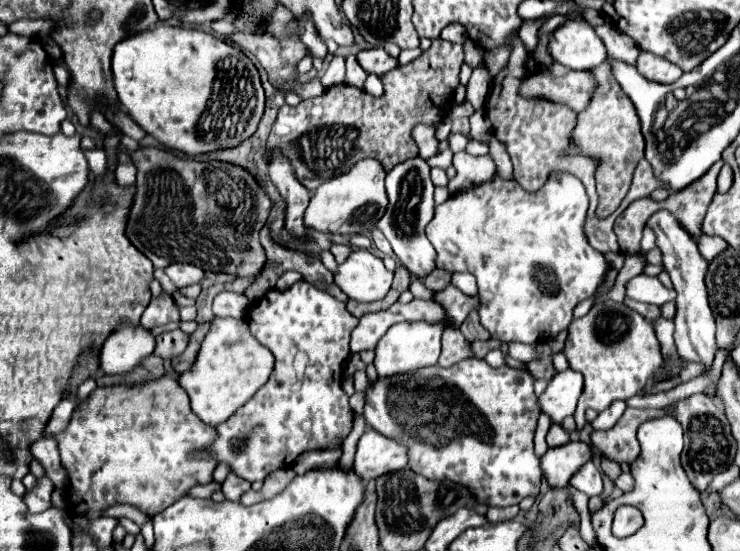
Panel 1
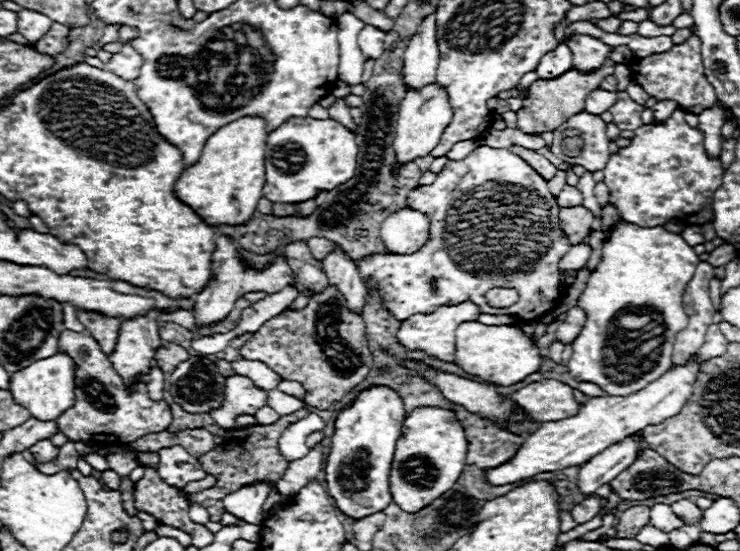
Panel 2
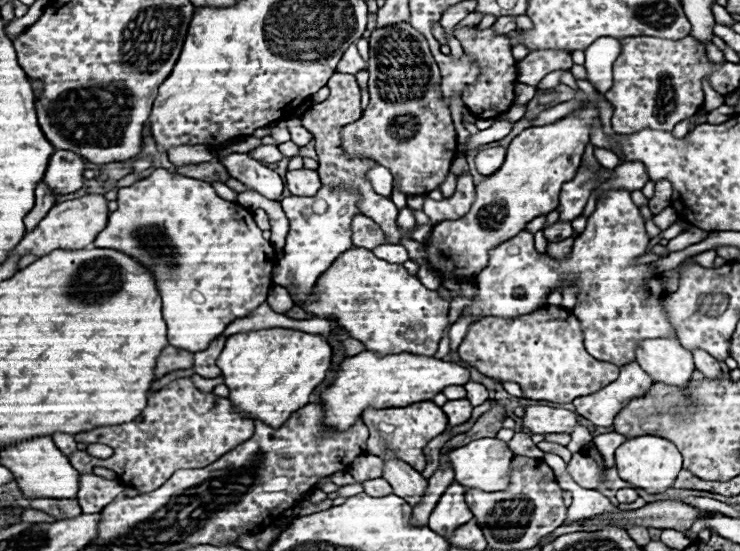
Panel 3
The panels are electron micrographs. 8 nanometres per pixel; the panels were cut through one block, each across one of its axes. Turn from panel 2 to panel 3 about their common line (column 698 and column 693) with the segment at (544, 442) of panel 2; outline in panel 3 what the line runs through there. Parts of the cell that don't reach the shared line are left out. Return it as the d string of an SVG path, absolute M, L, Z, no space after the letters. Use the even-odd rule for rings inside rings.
M660 338L660 340L642 340L636 348L636 362L654 378L654 382L670 386L686 386L692 372L692 352L682 348L680 340Z

